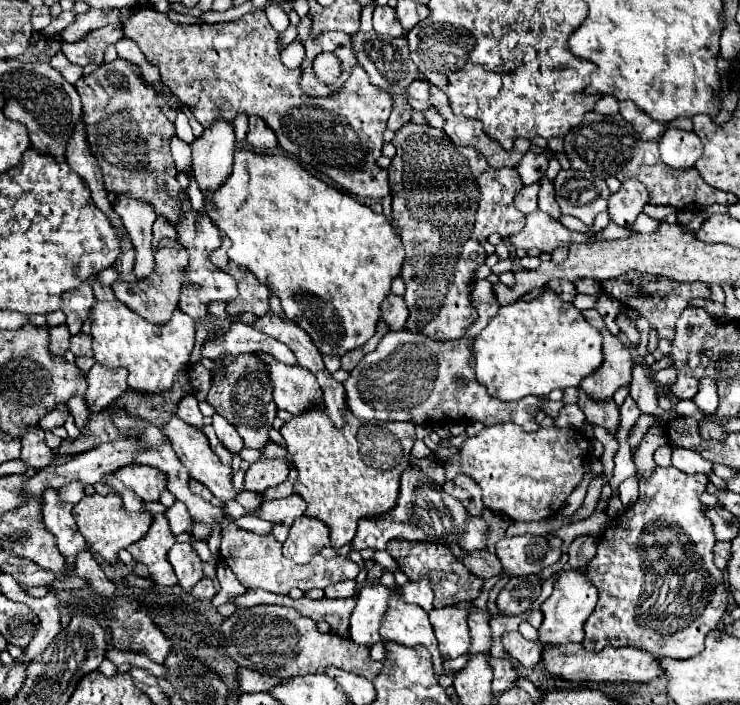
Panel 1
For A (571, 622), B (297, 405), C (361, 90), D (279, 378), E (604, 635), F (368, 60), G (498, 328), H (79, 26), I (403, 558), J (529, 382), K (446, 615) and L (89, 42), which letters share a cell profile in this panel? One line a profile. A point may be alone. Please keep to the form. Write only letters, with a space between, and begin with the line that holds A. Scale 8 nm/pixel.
A
B D
C
E
F
G J
H
I
K
L

